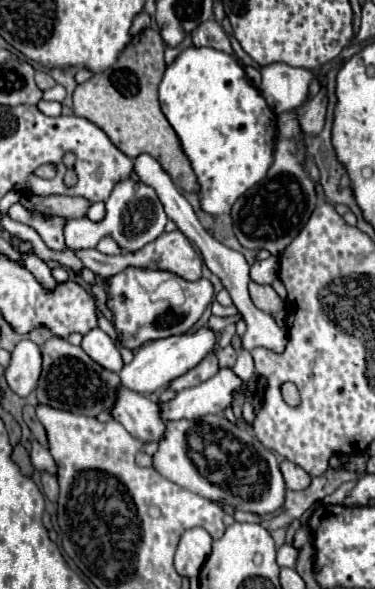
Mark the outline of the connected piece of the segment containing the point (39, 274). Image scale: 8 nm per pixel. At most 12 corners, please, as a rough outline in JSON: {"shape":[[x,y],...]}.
{"shape":[[22,254],[32,276],[52,292],[58,284],[46,262],[34,254]]}

